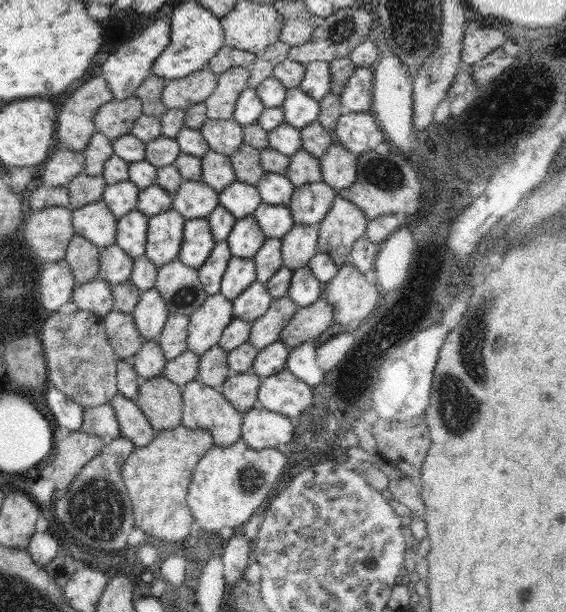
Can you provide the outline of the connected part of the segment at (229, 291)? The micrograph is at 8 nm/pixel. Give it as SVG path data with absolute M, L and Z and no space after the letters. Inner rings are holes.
M232 257L222 276L219 292L232 301L254 281L256 272L253 259Z

